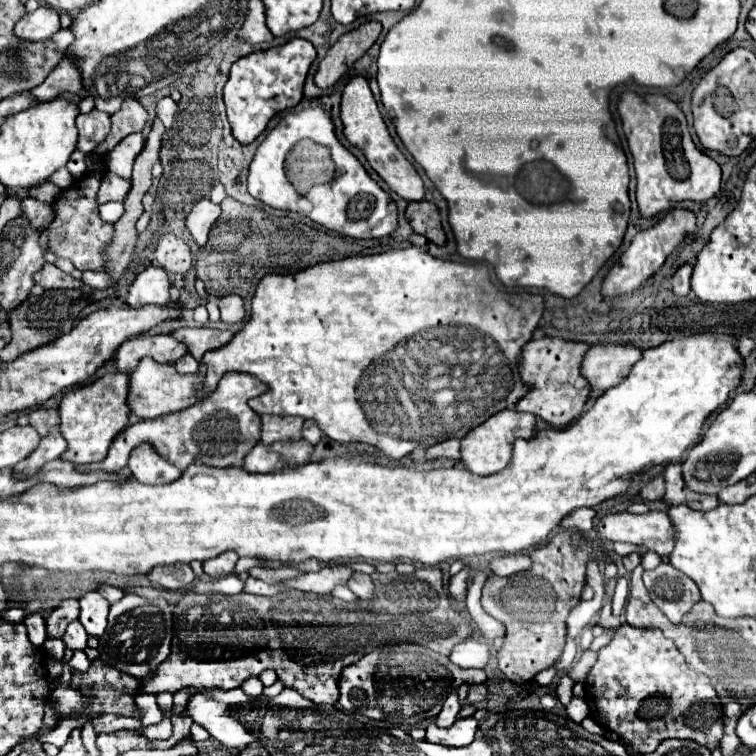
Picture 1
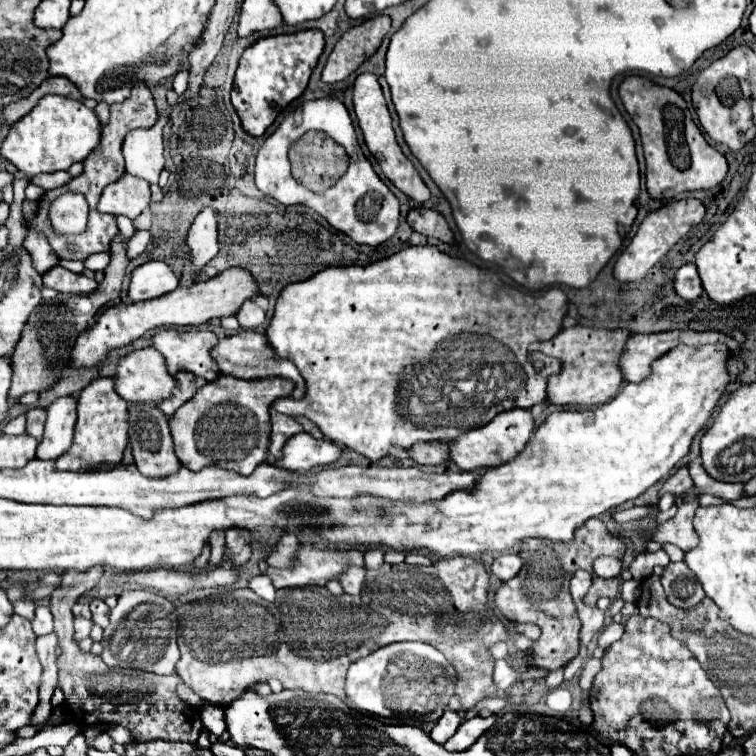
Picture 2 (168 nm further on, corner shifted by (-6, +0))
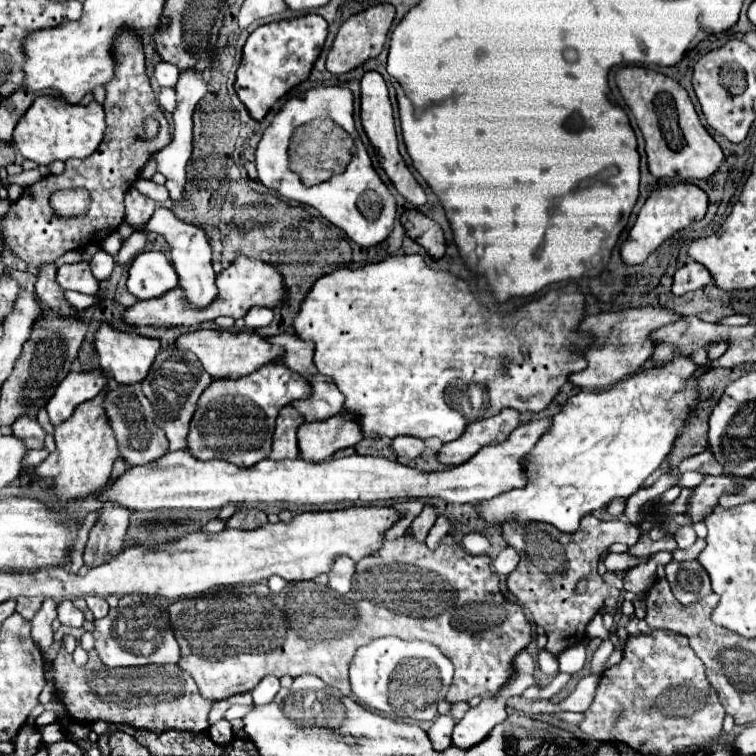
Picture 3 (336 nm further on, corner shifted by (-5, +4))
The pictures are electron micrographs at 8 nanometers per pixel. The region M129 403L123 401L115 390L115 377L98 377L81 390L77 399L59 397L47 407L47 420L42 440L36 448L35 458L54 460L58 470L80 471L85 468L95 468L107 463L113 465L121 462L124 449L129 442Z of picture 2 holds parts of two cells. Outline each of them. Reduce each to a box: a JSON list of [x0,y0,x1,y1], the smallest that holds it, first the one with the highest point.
[[55,377,129,471],[35,397,77,460]]

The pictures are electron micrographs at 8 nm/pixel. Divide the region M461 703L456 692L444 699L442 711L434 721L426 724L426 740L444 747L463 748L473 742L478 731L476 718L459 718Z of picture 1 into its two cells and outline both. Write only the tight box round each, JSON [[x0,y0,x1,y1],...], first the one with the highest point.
[[434,692,461,728],[426,718,478,748]]

